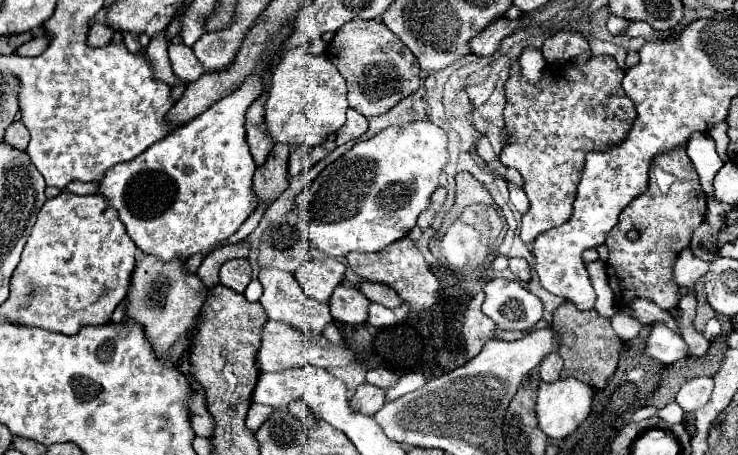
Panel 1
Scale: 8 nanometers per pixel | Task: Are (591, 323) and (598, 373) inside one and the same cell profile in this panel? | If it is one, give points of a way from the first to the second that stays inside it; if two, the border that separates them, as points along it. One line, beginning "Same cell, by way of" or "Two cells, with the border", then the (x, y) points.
Same cell, by way of (591, 349)

